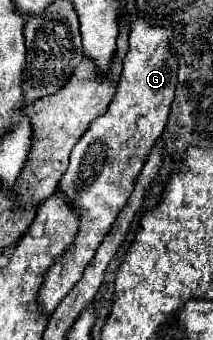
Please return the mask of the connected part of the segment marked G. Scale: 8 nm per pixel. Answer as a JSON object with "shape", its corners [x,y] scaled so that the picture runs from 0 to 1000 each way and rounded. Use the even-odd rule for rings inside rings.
{"shape":[[[676,56],[610,68],[610,144],[582,168],[573,226],[507,326],[423,362],[404,397],[357,421],[329,456],[329,485],[282,526],[282,574],[357,603],[376,626],[376,674],[272,768],[216,803],[188,850],[188,897],[235,926],[300,868],[366,832],[394,785],[423,774],[432,744],[479,715],[488,691],[545,650],[545,632],[629,562],[638,521],[657,515],[704,438],[779,374],[798,309],[836,244],[836,174],[798,138],[817,85],[714,74]]]}

